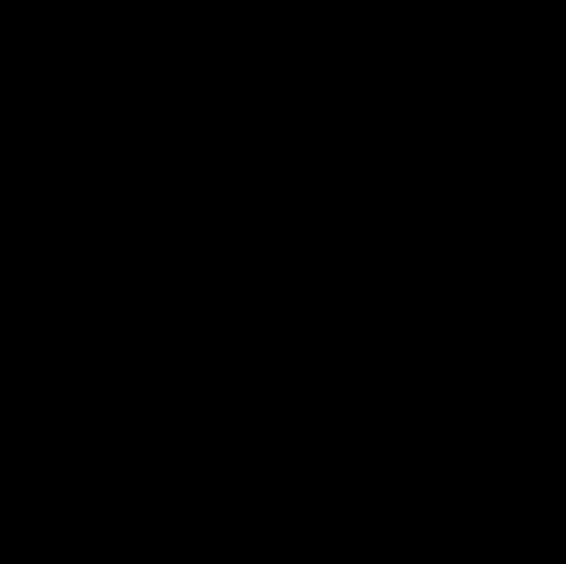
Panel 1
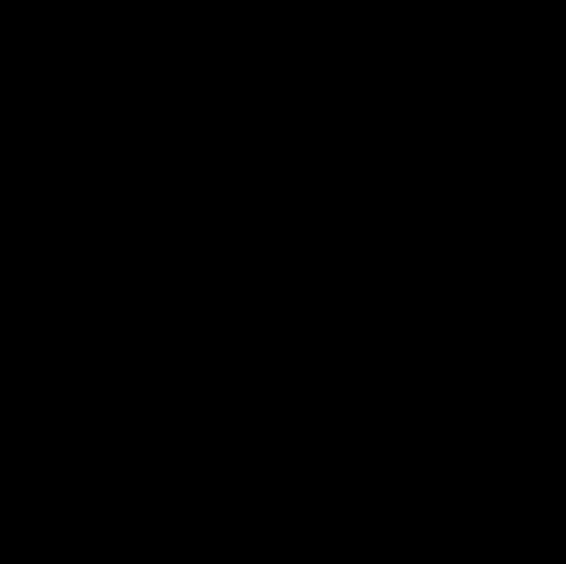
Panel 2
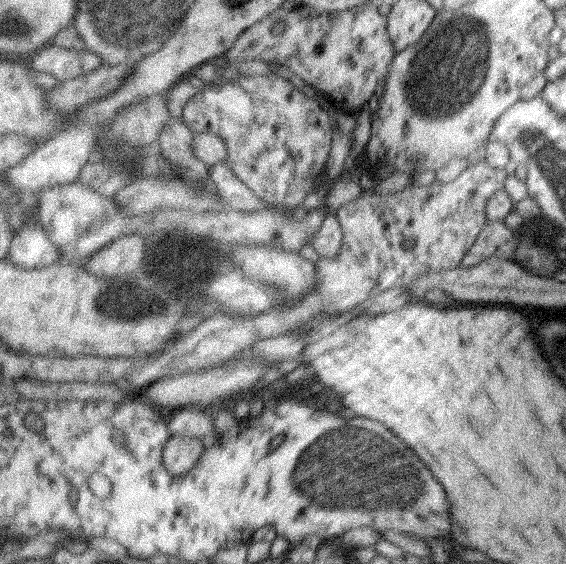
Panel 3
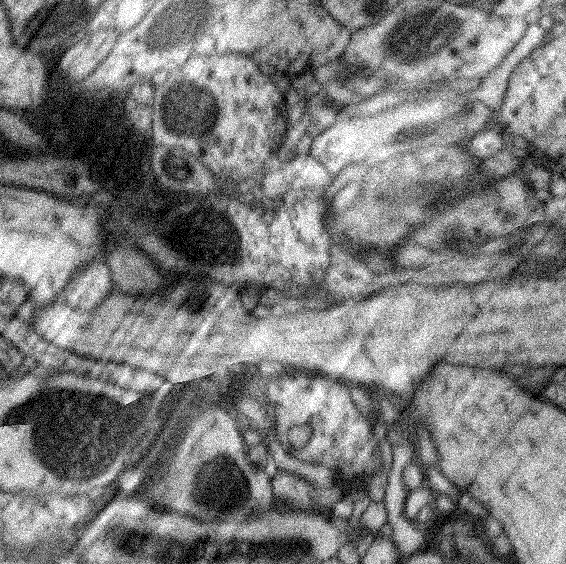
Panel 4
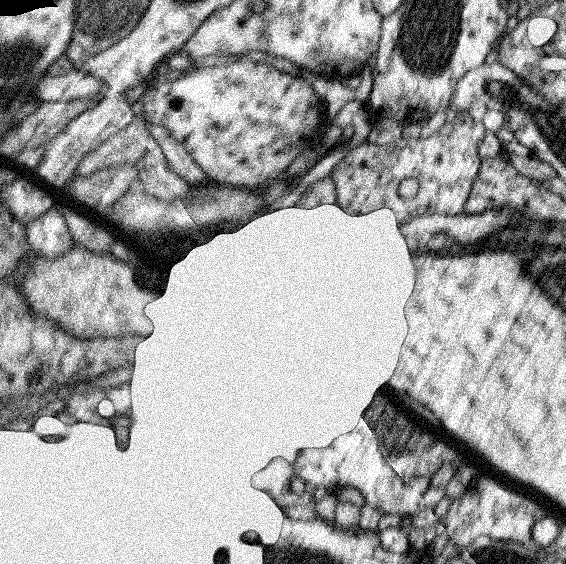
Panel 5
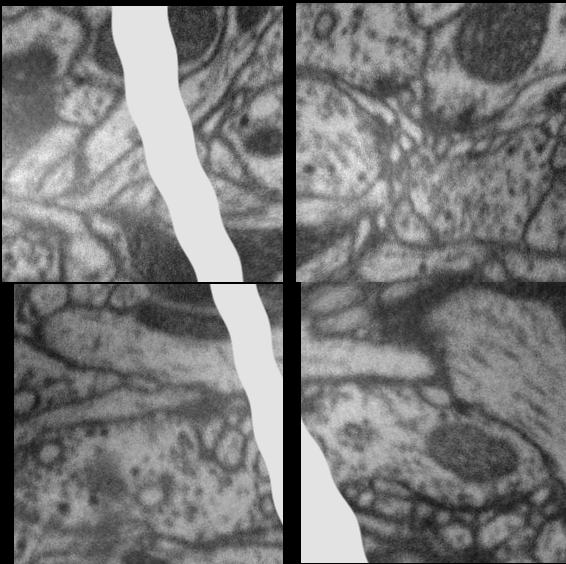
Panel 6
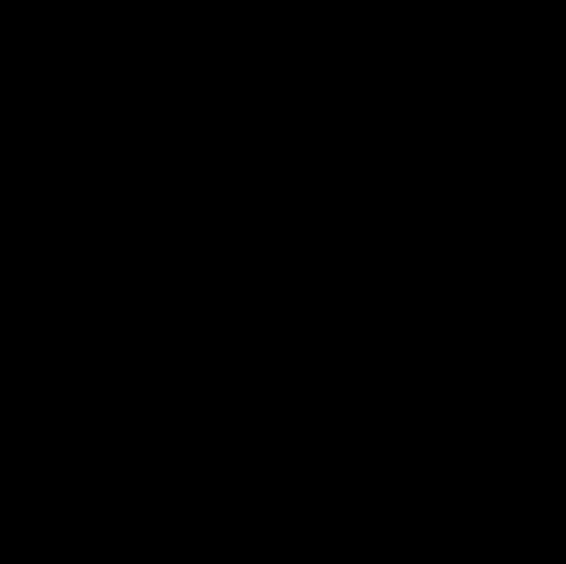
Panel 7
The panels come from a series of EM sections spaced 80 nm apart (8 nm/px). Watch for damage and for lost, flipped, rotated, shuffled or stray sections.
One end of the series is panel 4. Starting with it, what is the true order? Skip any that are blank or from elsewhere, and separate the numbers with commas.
4, 6, 5, 3

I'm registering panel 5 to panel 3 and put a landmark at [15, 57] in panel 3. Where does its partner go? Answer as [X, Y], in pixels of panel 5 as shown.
[3, 89]

